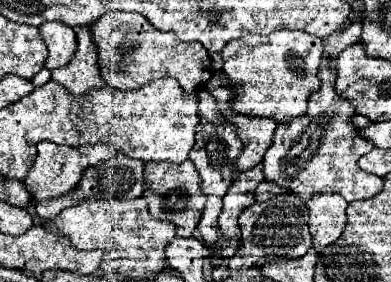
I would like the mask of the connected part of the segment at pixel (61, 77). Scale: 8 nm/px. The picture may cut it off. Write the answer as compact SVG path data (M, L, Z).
M89 26L75 28L75 34L79 42L75 56L71 58L67 66L55 68L51 74L53 74L53 80L65 86L73 96L81 96L95 88L103 88L105 80L101 78L99 68L97 68L97 54L91 52L95 44L91 40Z

